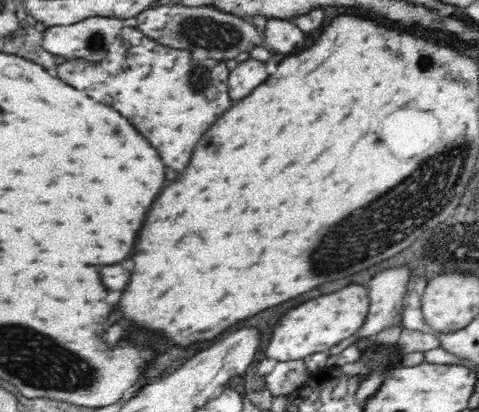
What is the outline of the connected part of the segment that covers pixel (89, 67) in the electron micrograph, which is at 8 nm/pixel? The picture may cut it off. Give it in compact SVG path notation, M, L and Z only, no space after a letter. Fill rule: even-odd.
M126 26L119 33L119 43L115 43L115 47L107 51L106 57L99 63L75 58L59 63L55 71L59 79L71 83L71 87L85 91L85 95L115 107L125 119L131 119L131 123L143 131L151 147L163 155L163 163L181 171L189 165L189 155L193 155L201 135L231 107L231 99L227 95L229 69L225 62L213 61L207 55L207 49L203 47L194 49L192 55L187 50L163 47L137 27ZM161 57L167 61L163 67L157 65L161 63ZM189 61L191 75L145 75L157 73L159 69L185 73L185 65Z

